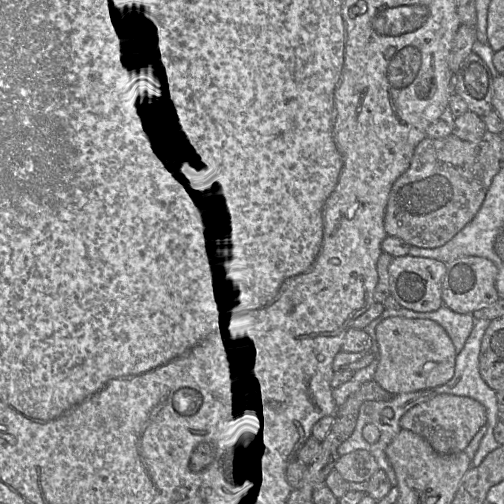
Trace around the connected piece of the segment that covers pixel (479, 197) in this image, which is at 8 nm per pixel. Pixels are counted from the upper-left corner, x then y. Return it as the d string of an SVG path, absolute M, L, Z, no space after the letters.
M451 133L450 135L443 138L425 137L422 141L420 141L420 143L416 146L414 150L414 154L409 168L392 185L384 217L384 230L387 235L400 238L409 245L420 248L438 248L450 241L477 214L485 199L488 188L492 183L493 177L499 172L501 168L501 140L503 140L502 136L486 135L479 141L470 142L462 140Z

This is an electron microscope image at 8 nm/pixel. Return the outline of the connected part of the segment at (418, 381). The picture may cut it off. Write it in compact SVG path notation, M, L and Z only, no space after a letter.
M391 317L376 327L380 360L374 380L393 395L441 386L455 373L456 352L446 331L428 319Z

